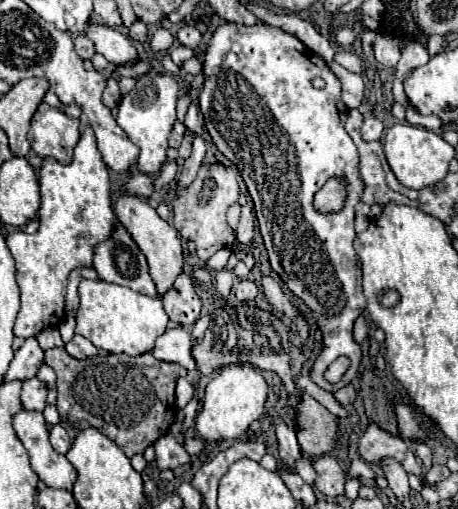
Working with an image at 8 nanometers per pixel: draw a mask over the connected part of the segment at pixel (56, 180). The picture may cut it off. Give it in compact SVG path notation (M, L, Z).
M87 127L75 147L73 161L61 165L45 159L39 173L41 209L39 231L27 235L15 231L7 235L7 247L15 259L17 285L21 291L21 309L13 333L17 337L37 337L47 327L57 327L65 319L67 277L77 267L93 267L93 253L101 241L107 241L117 227L111 207L109 169L101 159L93 131Z

